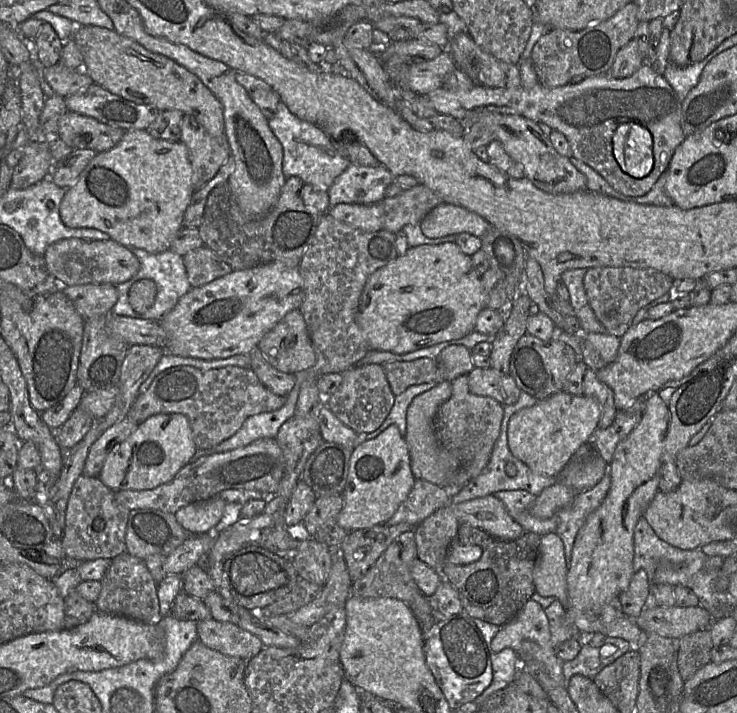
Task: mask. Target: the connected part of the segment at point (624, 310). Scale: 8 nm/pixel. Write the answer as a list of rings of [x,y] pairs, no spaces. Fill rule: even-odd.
[[[629,266],[589,268],[583,281],[589,306],[595,317],[607,329],[608,334],[618,338],[632,325],[641,308],[670,291],[674,283],[672,277],[659,270]]]

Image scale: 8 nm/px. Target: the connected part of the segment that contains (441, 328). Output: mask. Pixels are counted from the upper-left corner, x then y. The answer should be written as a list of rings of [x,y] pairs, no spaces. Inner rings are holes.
[[[455,242],[423,244],[409,247],[368,277],[359,299],[356,322],[370,350],[406,354],[466,336],[475,330],[477,316],[486,306],[487,293],[472,266],[471,256],[464,254]]]

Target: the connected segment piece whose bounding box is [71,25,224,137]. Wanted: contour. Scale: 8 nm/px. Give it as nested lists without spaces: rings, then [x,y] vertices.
[[[76,25],[71,37],[81,51],[83,59],[82,69],[94,83],[136,104],[147,105],[159,111],[179,110],[183,114],[193,115],[198,123],[213,137],[224,134],[224,112],[222,103],[196,75],[174,60],[164,55],[151,52],[136,41],[104,27]]]

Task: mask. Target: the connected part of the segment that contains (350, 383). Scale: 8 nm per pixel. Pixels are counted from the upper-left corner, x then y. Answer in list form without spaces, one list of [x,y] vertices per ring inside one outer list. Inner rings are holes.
[[[356,365],[342,373],[342,383],[332,395],[325,397],[331,412],[356,433],[371,433],[378,429],[390,413],[395,400],[383,366]]]

